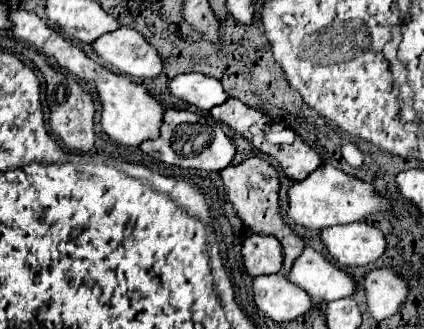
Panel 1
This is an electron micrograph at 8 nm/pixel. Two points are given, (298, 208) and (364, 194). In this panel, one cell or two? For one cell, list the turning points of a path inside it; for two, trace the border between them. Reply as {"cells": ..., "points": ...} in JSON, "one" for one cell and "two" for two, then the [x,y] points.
{"cells":"one","points":[[310,206],[350,210]]}

